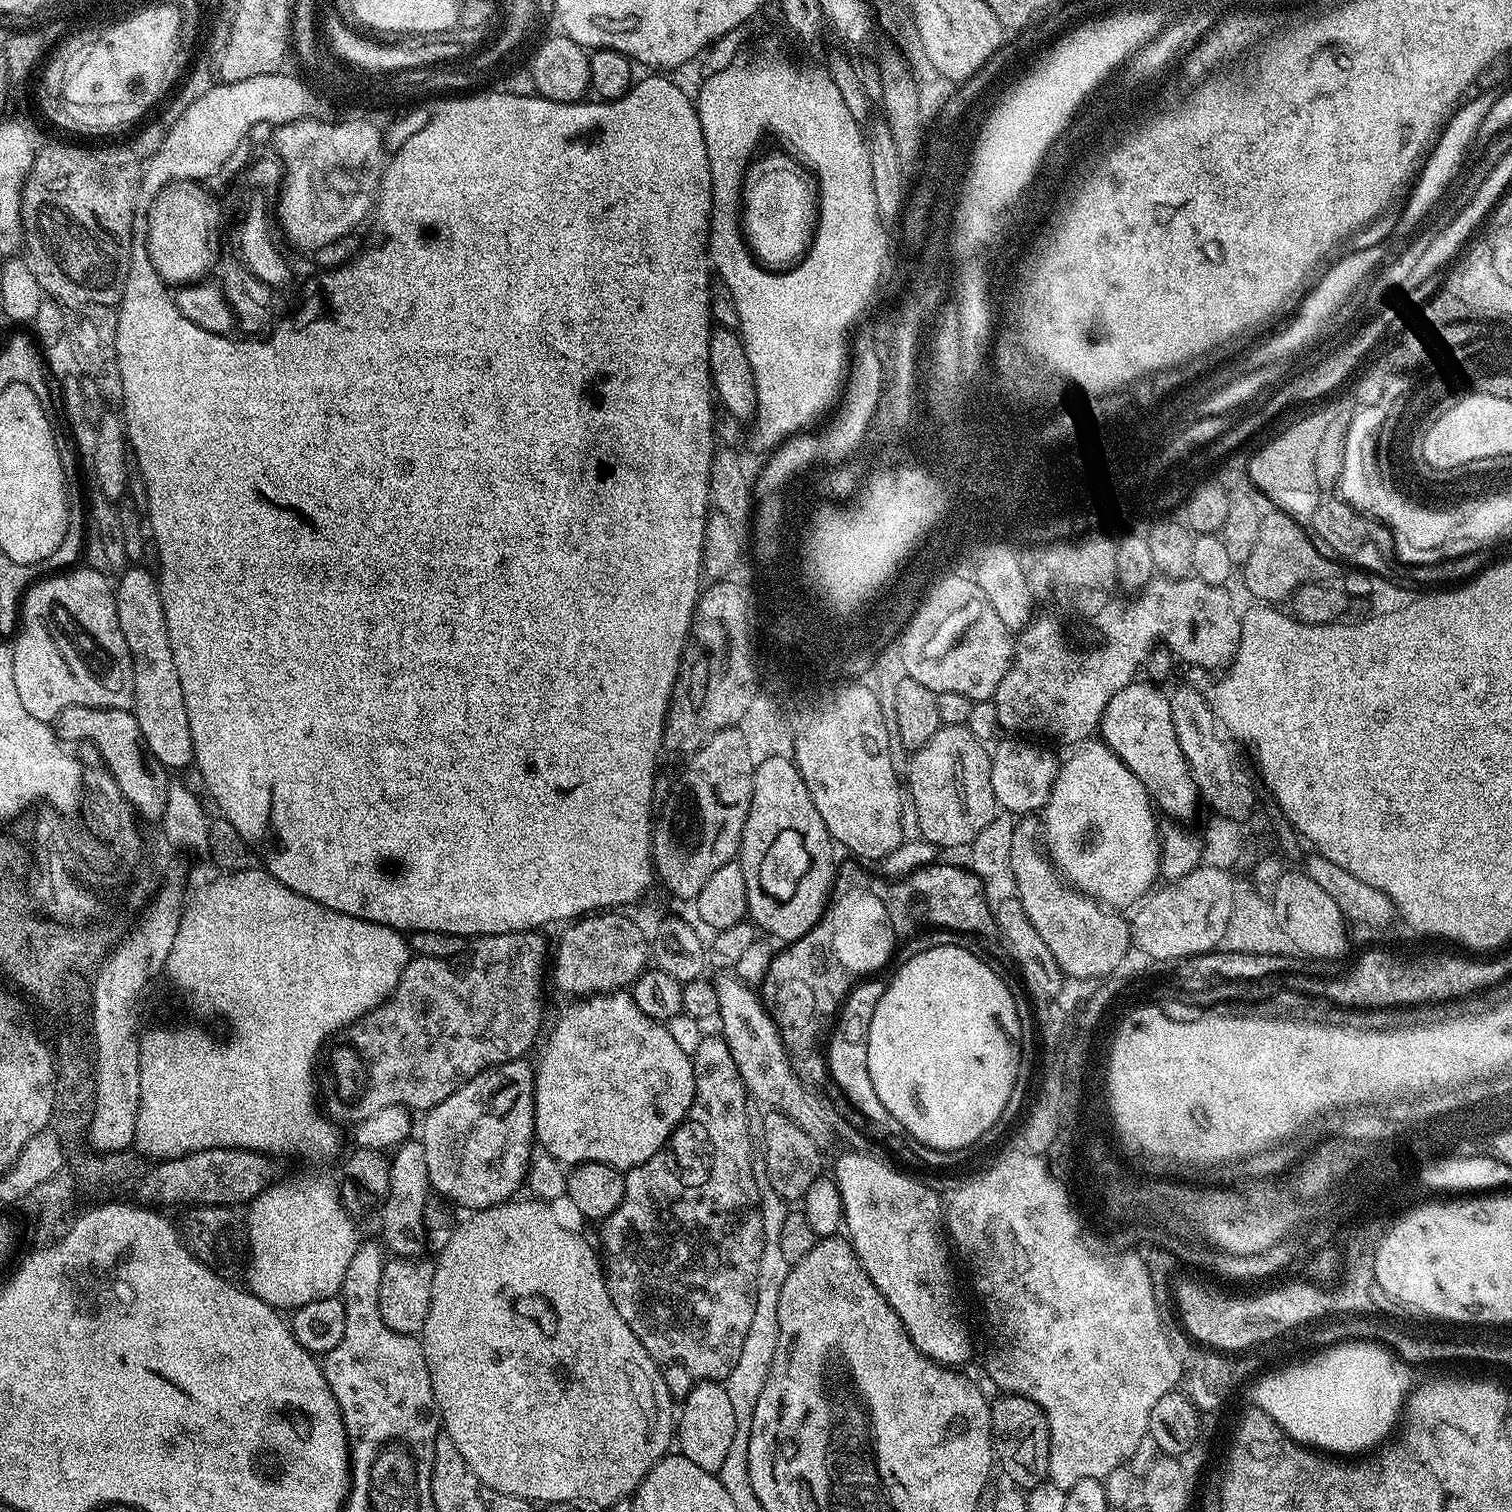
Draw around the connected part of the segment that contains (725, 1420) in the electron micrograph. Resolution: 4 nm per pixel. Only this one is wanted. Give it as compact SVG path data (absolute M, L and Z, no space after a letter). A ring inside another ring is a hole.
M703 1380L694 1385L683 1397L678 1408L678 1452L702 1466L702 1470L719 1473L726 1453L730 1451L730 1442L734 1442L734 1406L730 1403L730 1394L726 1394L724 1384L714 1380Z

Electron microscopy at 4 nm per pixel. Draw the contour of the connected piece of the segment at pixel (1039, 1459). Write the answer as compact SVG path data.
M1011 1394L997 1395L997 1400L991 1401L992 1410L992 1447L998 1468L1009 1476L1011 1483L1020 1490L1031 1490L1034 1486L1045 1483L1048 1480L1048 1467L1050 1466L1050 1430L1048 1419L1042 1409L1030 1398L1014 1396Z

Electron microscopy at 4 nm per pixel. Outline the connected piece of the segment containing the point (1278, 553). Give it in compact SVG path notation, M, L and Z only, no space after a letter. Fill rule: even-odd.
M1272 510L1264 517L1254 554L1242 565L1244 584L1257 596L1260 602L1280 602L1295 597L1308 585L1327 585L1341 579L1342 571L1331 555L1319 552L1315 539L1303 524L1287 512Z

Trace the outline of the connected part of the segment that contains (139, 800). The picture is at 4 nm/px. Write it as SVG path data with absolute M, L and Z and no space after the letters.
M70 706L56 717L54 731L65 742L85 740L93 744L100 751L109 774L113 776L115 787L127 798L131 809L138 816L140 814L154 822L162 818L170 783L169 773L148 755L134 712L123 708Z

